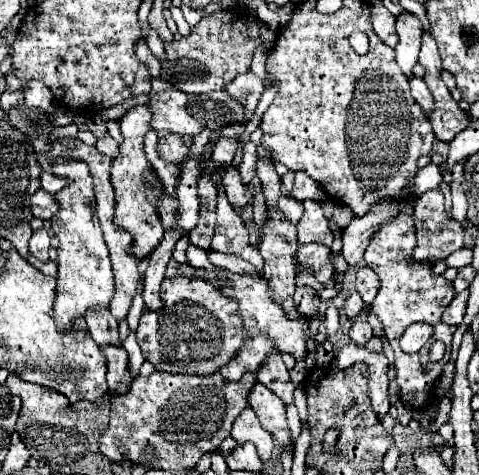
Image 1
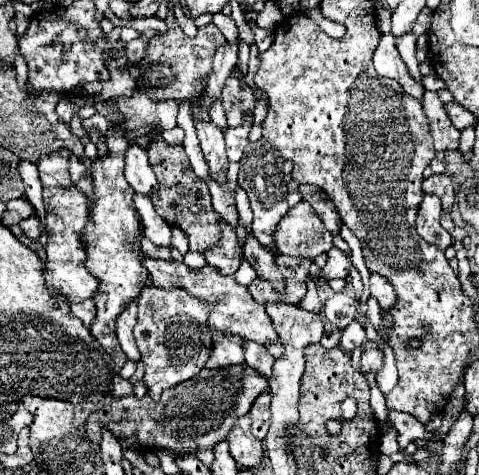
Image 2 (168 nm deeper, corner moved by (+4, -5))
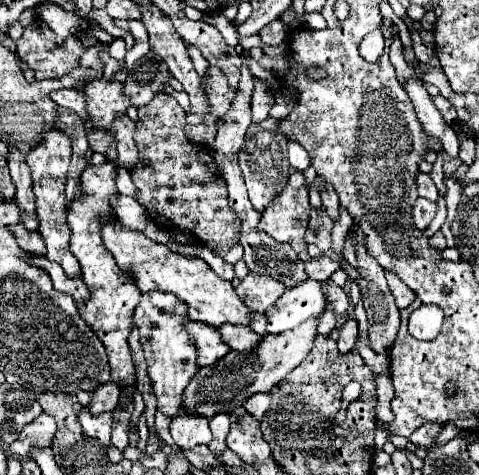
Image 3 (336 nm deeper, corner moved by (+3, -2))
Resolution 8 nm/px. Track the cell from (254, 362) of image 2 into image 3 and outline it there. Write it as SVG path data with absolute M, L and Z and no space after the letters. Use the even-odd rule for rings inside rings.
M219 326L219 334L221 334L221 338L225 338L225 344L229 344L229 348L237 350L237 352L251 350L261 340L261 336L257 332L253 332L251 328L245 328L245 326Z

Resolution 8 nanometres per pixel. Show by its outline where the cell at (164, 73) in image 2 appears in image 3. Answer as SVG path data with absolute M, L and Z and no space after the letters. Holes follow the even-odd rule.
M147 52L129 70L123 88L125 94L129 94L131 98L131 106L143 106L167 84L169 84L169 68L165 68L165 62L159 62L159 58L153 60L153 54Z

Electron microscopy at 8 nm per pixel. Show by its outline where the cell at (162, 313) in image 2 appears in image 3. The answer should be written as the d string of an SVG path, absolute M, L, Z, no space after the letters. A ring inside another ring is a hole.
M159 290L145 292L133 314L133 322L139 328L141 346L145 352L147 372L157 396L157 410L163 412L167 418L175 418L181 412L181 394L199 370L195 360L195 346L183 346L183 342L187 342L187 320L187 306L177 296Z

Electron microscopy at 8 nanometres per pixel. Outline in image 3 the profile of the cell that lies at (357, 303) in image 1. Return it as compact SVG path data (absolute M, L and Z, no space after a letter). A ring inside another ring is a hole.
M327 282L325 286L325 298L327 298L327 304L329 308L335 312L335 314L345 314L349 310L349 296L345 294L343 288L339 288L335 282Z

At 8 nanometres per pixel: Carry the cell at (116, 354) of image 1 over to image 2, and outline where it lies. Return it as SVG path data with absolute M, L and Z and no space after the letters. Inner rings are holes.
M118 125L114 131L110 129L106 135L106 145L110 149L110 155L104 159L98 157L94 161L94 167L88 169L88 173L92 175L92 183L94 183L94 201L90 207L88 227L84 229L84 243L88 251L88 259L84 265L100 281L98 291L94 295L98 313L96 313L96 319L92 321L90 333L110 353L112 361L118 367L122 367L126 363L126 357L116 339L114 323L122 307L128 301L136 299L140 289L148 283L148 271L144 269L140 261L140 257L144 257L142 247L138 245L142 237L142 225L140 225L140 219L132 201L134 189L128 185L124 177L124 153L128 151L128 145L130 145L130 141L126 139L126 129L120 129ZM112 133L114 133L114 141L112 141Z

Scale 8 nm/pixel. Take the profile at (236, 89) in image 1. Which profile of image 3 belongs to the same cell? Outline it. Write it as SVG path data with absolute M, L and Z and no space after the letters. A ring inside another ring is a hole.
M209 66L203 78L203 88L205 88L205 96L209 98L209 110L213 110L213 116L221 118L225 116L225 112L229 110L235 92L229 88L225 74L221 74L221 70L217 70L217 66Z

